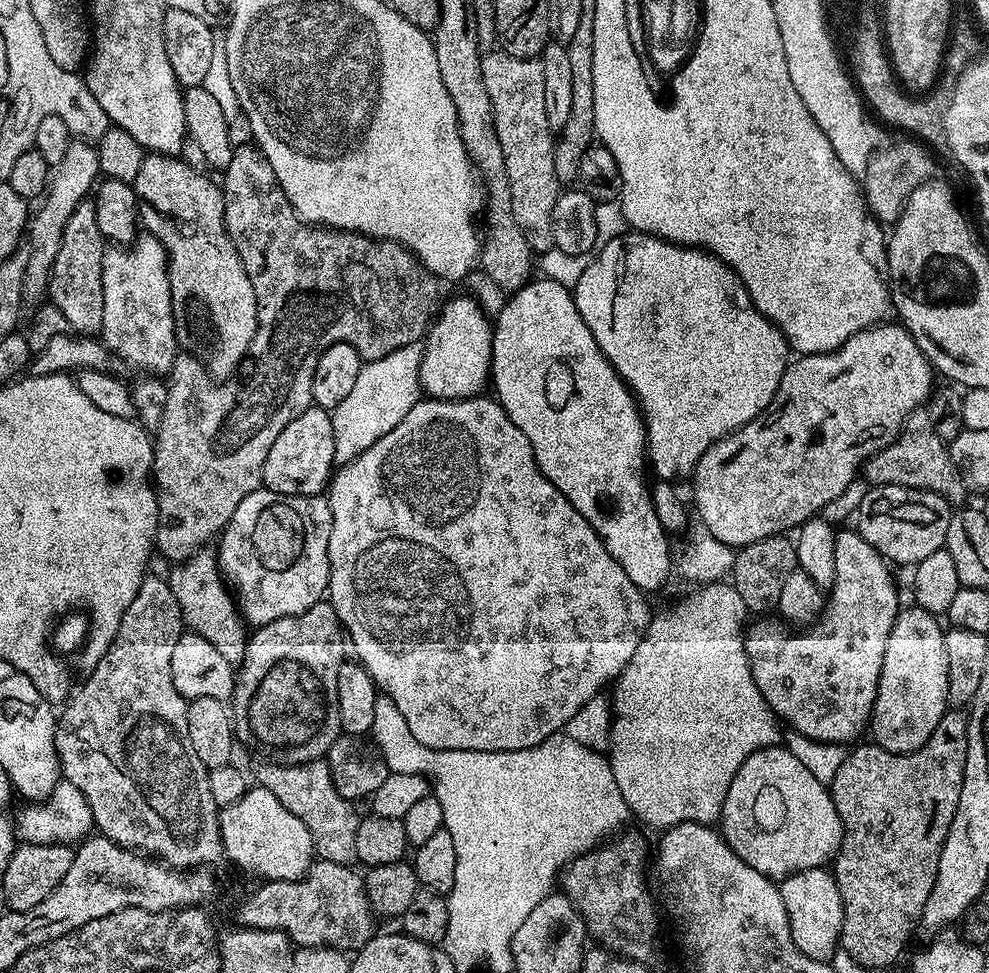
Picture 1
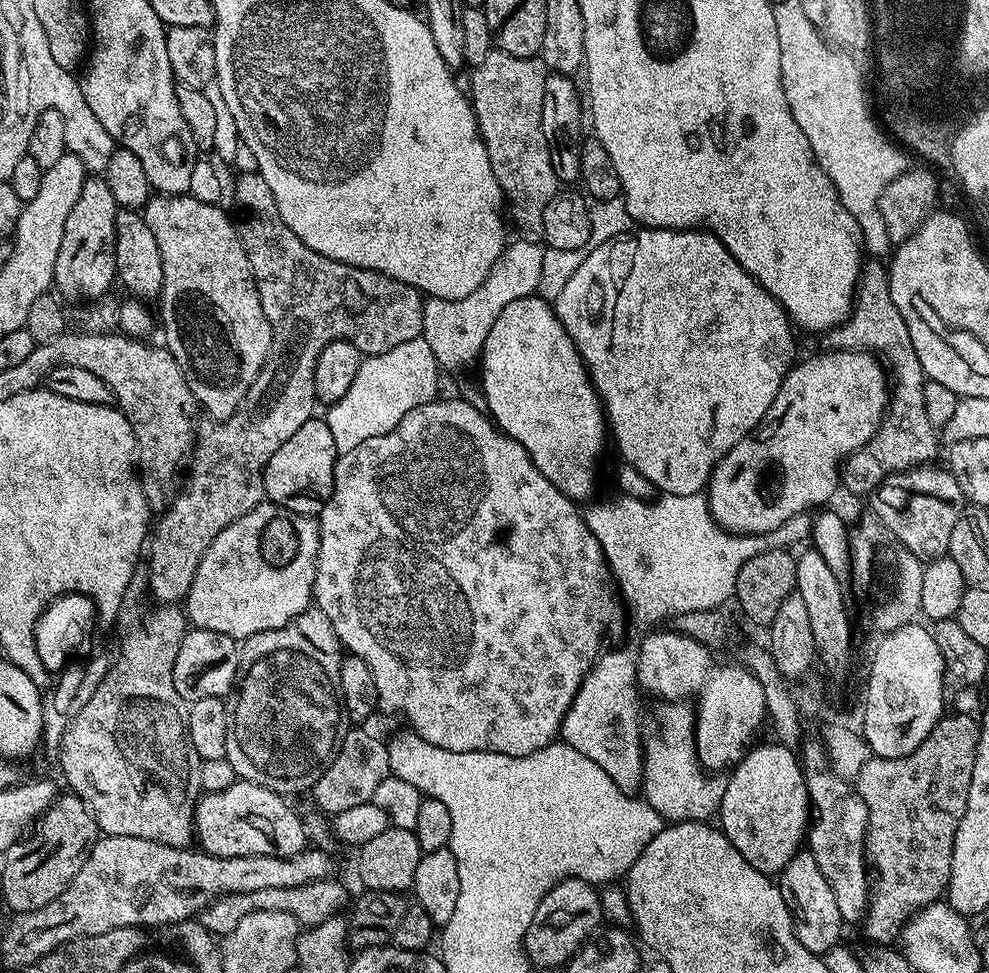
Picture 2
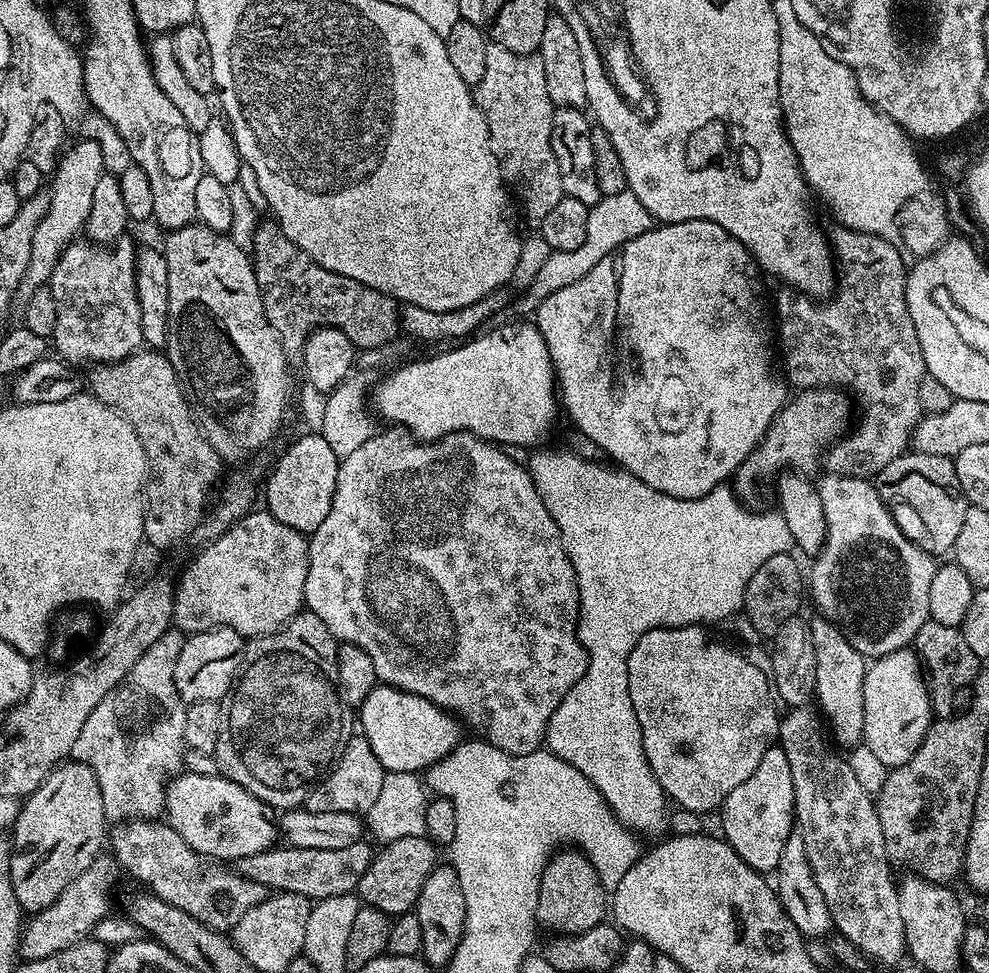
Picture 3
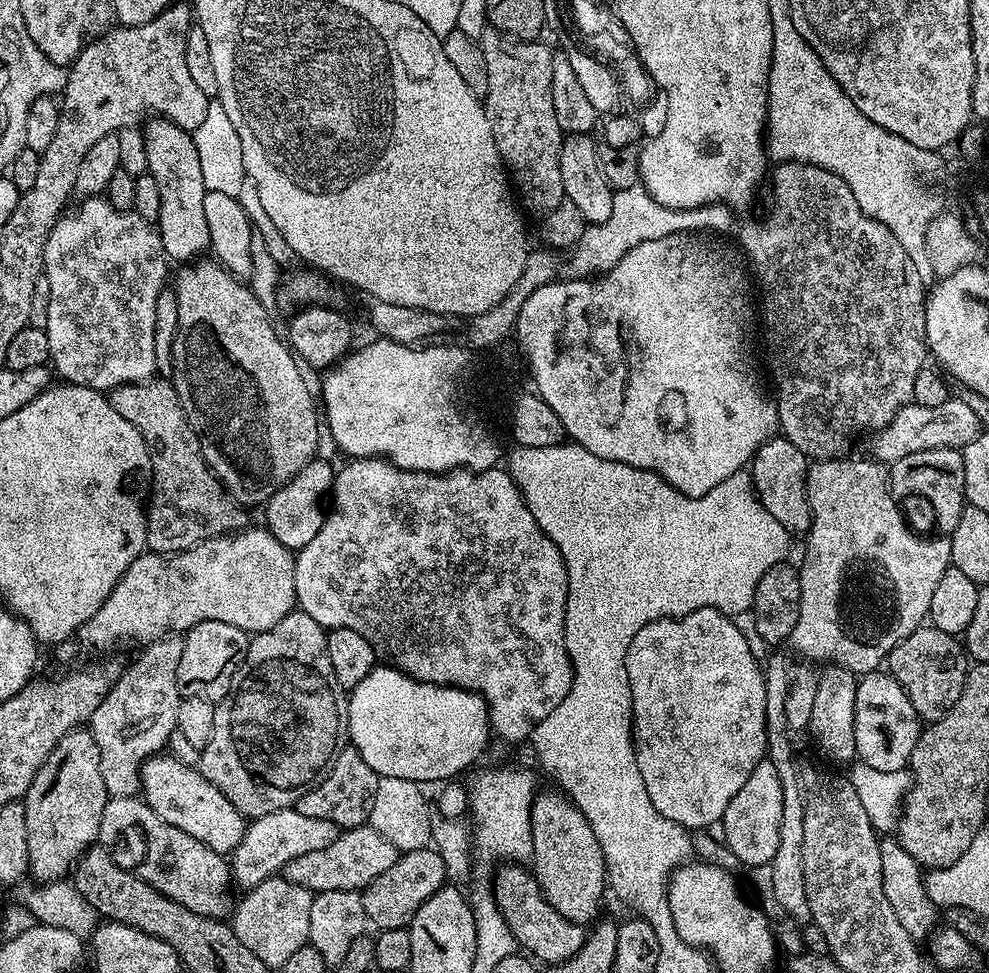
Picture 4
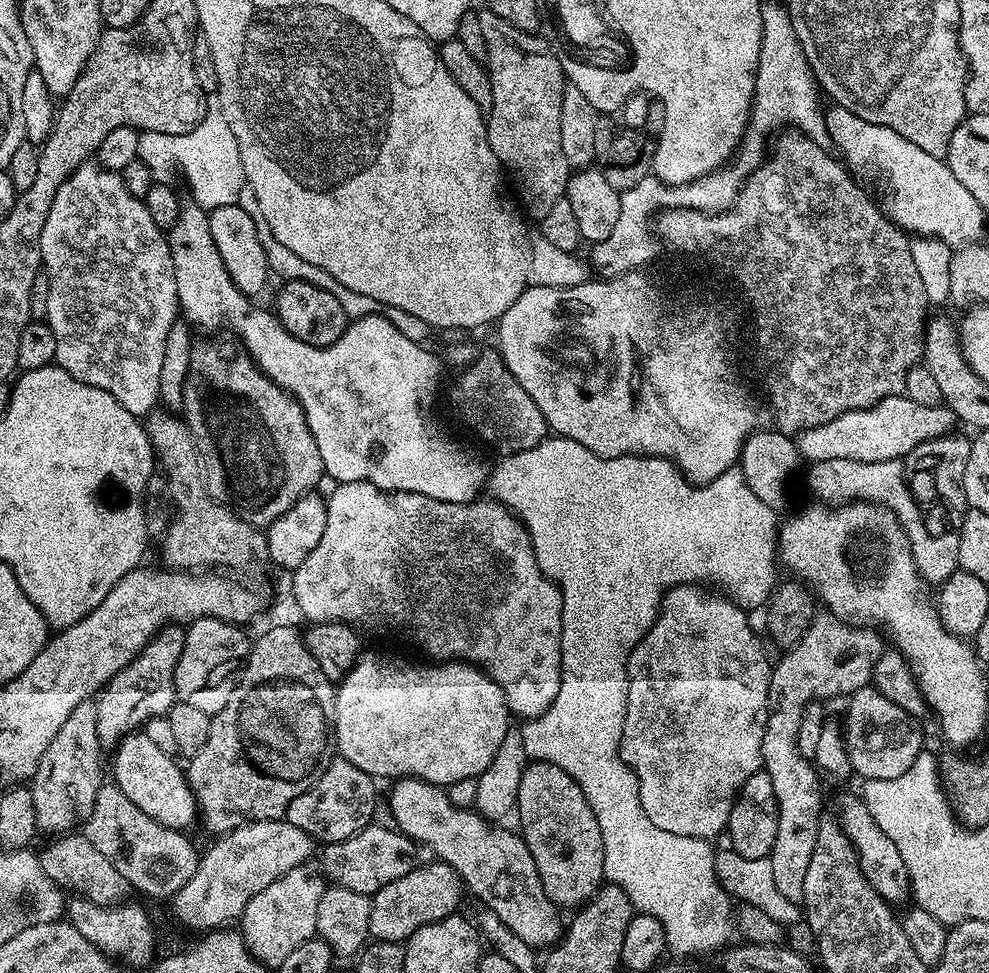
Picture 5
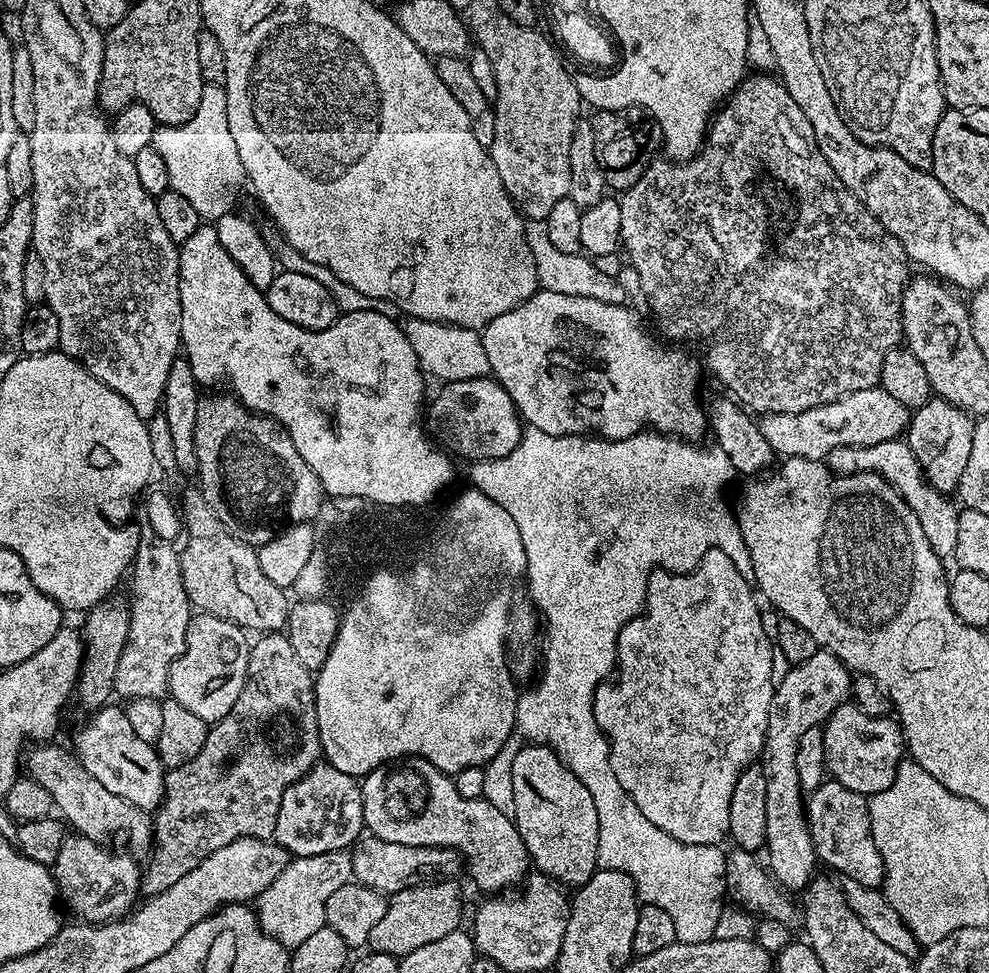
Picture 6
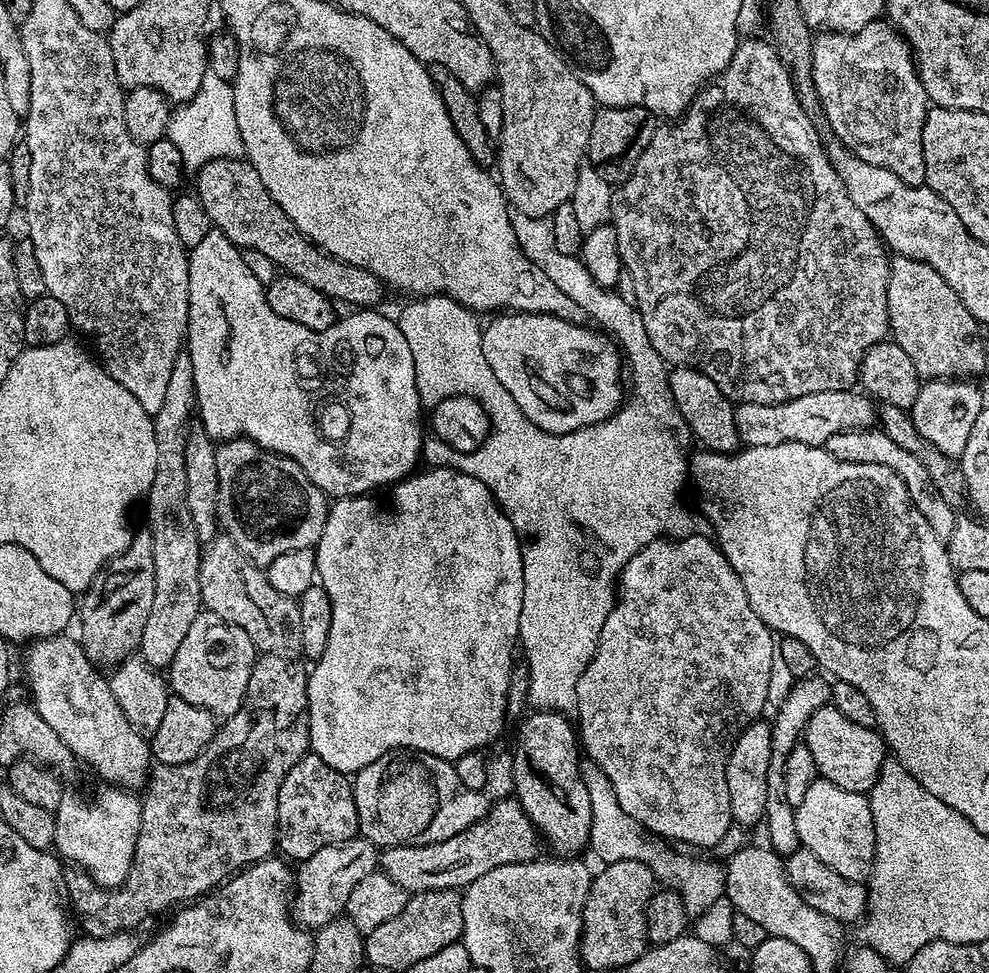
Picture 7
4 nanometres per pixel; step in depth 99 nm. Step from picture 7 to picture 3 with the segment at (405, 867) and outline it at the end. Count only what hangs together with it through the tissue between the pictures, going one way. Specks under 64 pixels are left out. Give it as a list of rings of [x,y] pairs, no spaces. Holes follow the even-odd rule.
[[[359,840],[354,846],[342,846],[342,850],[314,850],[273,846],[258,854],[235,861],[235,871],[240,875],[266,886],[272,892],[302,894],[310,901],[334,898],[338,894],[353,894],[359,889],[362,874],[370,870],[374,848],[368,842]]]

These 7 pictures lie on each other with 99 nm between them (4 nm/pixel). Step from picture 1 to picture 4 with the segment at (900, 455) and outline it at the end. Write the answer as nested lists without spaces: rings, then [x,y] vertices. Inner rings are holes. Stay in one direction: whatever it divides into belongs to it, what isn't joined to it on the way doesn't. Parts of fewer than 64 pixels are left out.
[[[780,162],[780,164],[770,176],[770,184],[772,180],[772,209],[768,212],[765,220],[752,220],[749,224],[744,224],[740,228],[739,247],[742,249],[743,255],[750,261],[751,267],[754,269],[755,279],[758,281],[758,292],[764,295],[764,308],[762,304],[762,324],[765,324],[764,336],[768,339],[768,352],[772,355],[772,376],[776,379],[776,392],[774,388],[774,399],[776,401],[776,409],[780,415],[779,431],[790,442],[794,442],[794,446],[798,446],[798,450],[802,450],[802,454],[811,458],[813,461],[818,460],[834,460],[845,455],[844,452],[848,448],[848,435],[851,432],[860,432],[863,428],[872,428],[871,430],[879,430],[886,427],[894,418],[894,414],[898,414],[898,410],[902,410],[907,404],[913,403],[912,395],[914,394],[914,382],[918,378],[920,371],[926,367],[926,361],[929,359],[928,339],[926,338],[926,314],[924,313],[924,301],[926,299],[926,284],[924,288],[924,280],[920,277],[920,268],[912,261],[913,253],[906,246],[902,246],[902,242],[898,242],[898,238],[894,238],[894,234],[882,222],[878,222],[874,218],[870,218],[860,209],[858,202],[854,202],[854,194],[846,182],[842,182],[840,176],[834,175],[821,168],[815,168],[813,164],[798,164],[795,162]]]

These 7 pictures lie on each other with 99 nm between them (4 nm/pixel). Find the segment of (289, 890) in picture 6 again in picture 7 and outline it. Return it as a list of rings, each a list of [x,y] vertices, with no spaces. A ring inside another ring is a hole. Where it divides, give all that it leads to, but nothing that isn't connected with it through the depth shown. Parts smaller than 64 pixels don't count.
[[[353,838],[334,846],[322,846],[318,854],[310,854],[310,858],[303,860],[299,868],[294,876],[290,912],[301,928],[315,930],[341,915],[354,886],[358,886],[366,874],[377,871],[378,849],[369,840]]]

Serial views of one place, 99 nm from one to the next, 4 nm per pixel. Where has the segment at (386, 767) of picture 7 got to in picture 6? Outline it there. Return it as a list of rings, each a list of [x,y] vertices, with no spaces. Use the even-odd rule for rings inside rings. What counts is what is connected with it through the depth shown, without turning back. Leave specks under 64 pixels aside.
[[[406,756],[376,768],[363,777],[360,793],[364,827],[371,835],[382,838],[382,842],[402,842],[402,846],[453,848],[466,861],[466,872],[472,875],[473,882],[484,894],[503,893],[519,885],[529,875],[528,851],[511,815],[505,809],[503,812],[498,805],[491,804],[488,798],[462,798],[456,789],[455,779],[420,756]]]

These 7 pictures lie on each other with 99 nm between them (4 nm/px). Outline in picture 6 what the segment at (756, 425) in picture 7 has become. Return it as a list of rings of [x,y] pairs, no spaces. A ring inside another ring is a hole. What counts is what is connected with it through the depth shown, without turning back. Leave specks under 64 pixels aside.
[[[877,386],[870,390],[854,390],[834,402],[798,414],[765,415],[759,426],[777,457],[823,461],[830,450],[838,446],[874,446],[876,442],[899,440],[905,435],[909,419],[909,408]]]

